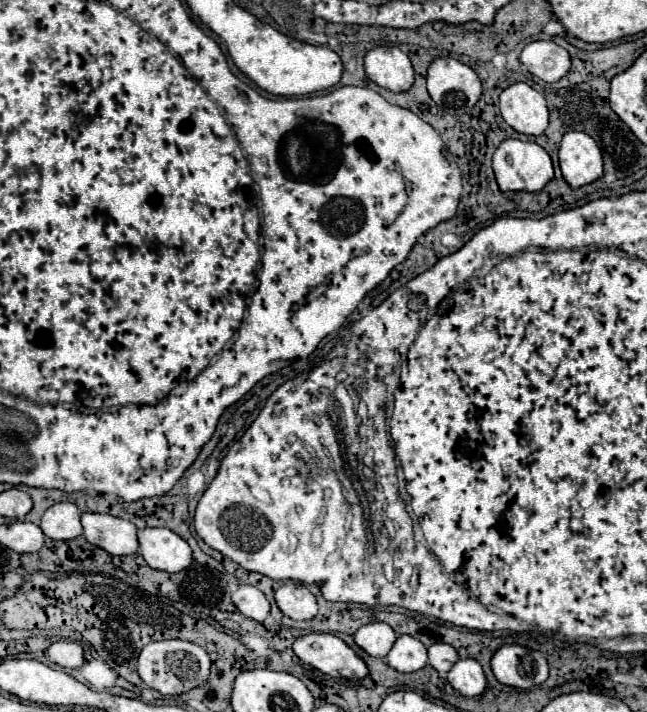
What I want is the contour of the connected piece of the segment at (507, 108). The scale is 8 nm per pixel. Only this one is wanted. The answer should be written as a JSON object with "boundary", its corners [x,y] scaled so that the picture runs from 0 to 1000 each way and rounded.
{"boundary":[[[811,115],[790,118],[771,135],[771,154],[777,169],[799,185],[815,191],[839,188],[849,157],[842,138]]]}

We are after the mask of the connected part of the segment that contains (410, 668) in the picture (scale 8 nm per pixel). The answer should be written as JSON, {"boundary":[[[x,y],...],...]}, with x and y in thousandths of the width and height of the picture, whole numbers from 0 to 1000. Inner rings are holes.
{"boundary":[[[617,893],[595,930],[617,944],[641,944],[660,933],[660,910],[654,902],[635,893]]]}

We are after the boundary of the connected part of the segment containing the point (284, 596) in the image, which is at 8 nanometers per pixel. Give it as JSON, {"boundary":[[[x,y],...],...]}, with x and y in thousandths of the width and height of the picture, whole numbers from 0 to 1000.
{"boundary":[[[437,820],[425,834],[434,860],[453,871],[481,871],[490,862],[490,843],[468,820]]]}

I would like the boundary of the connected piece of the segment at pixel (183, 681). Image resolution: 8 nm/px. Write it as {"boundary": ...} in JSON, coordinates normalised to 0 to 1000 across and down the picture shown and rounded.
{"boundary":[[[249,899],[249,902],[230,902],[218,913],[212,944],[230,966],[249,975],[280,975],[311,963],[323,949],[323,935],[326,927],[311,907],[289,899]]]}

